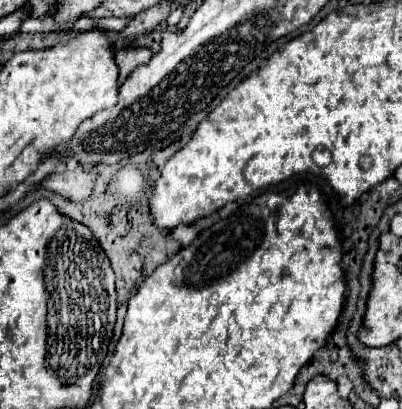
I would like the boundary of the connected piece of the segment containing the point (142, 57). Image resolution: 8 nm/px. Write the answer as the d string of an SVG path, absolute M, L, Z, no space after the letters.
M135 47L135 49L121 49L117 51L117 63L119 63L119 83L127 79L127 75L137 67L143 65L151 59L151 49L149 47Z

